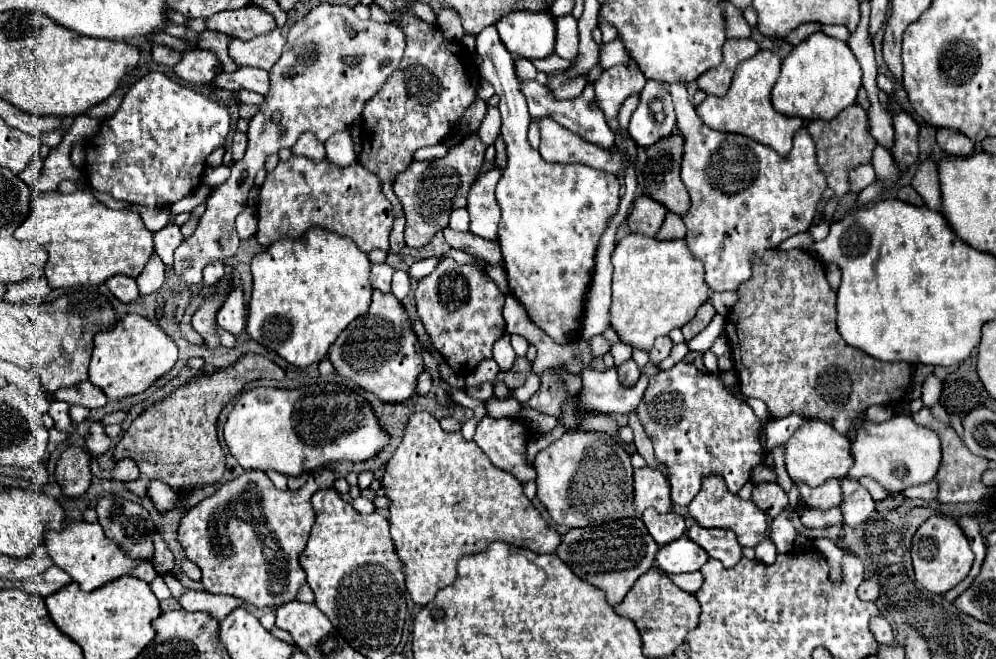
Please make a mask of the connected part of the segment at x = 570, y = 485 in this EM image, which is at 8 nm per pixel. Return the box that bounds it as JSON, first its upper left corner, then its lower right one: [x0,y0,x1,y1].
[534,432,634,528]

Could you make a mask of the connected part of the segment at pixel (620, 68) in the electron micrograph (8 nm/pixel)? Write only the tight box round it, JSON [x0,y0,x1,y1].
[594,62,646,132]

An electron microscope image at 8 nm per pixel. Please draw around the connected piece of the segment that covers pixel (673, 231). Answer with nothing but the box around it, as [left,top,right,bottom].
[656,212,686,240]

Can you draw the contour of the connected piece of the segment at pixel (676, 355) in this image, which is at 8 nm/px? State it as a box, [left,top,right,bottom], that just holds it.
[656,342,690,370]

